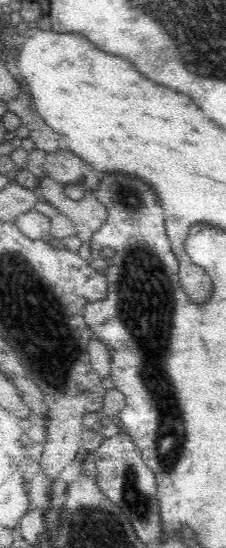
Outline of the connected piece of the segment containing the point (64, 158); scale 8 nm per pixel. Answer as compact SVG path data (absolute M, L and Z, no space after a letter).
M58 149L47 153L44 160L44 176L61 183L82 184L85 193L97 190L97 176L92 166L70 150Z

